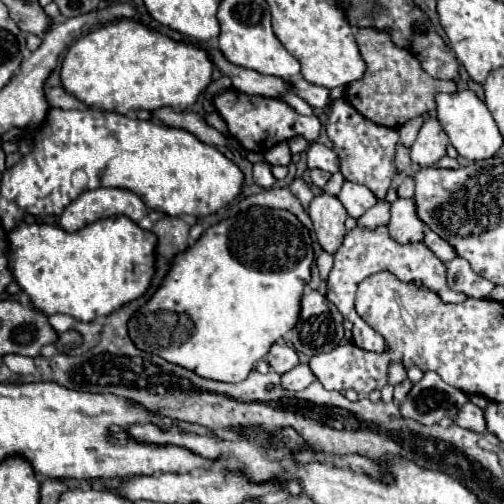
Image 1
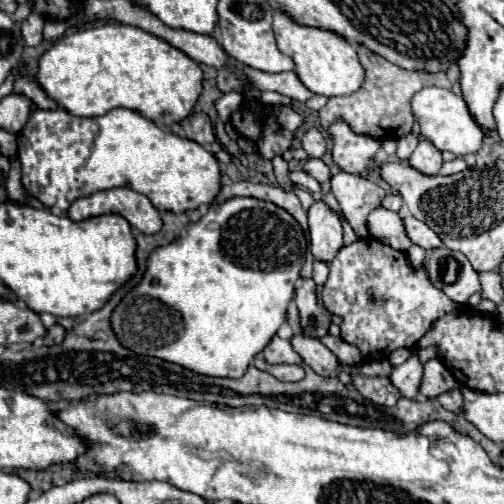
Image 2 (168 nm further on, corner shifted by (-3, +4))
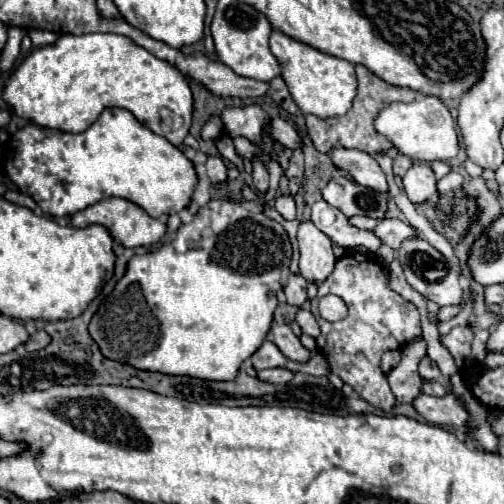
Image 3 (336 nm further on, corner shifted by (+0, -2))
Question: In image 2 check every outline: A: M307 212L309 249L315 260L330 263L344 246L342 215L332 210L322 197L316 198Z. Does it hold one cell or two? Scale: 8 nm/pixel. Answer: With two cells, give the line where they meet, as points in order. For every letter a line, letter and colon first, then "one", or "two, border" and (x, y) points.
A: one

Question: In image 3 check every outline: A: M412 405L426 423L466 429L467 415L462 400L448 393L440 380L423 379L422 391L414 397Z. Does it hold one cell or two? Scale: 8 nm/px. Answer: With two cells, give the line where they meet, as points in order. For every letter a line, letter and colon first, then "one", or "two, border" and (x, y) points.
A: two, border (422, 390), (424, 393), (433, 396), (441, 396), (448, 393)

